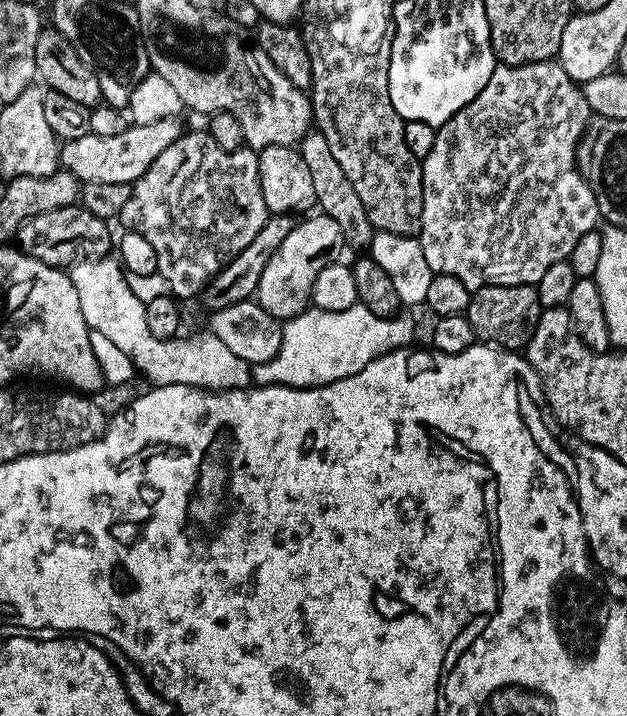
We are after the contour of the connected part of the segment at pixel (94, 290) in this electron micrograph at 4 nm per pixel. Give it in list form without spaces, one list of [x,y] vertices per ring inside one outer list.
[[[109,254],[99,258],[78,260],[71,265],[70,275],[74,282],[74,290],[78,290],[78,306],[82,306],[82,318],[86,318],[89,329],[97,331],[119,347],[130,358],[135,371],[140,376],[144,375],[149,385],[181,384],[194,386],[205,390],[223,390],[225,388],[247,388],[250,384],[250,366],[238,354],[234,354],[222,342],[222,338],[213,336],[211,331],[204,330],[201,336],[193,340],[159,340],[150,334],[146,326],[146,303],[140,301],[127,285],[125,271],[117,257]]]

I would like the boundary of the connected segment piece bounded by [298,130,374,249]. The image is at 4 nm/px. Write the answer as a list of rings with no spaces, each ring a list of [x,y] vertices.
[[[309,130],[300,141],[298,150],[302,154],[302,162],[306,162],[307,168],[310,169],[319,211],[325,216],[334,218],[334,222],[338,222],[342,238],[349,249],[367,249],[374,235],[372,223],[370,218],[366,218],[366,206],[362,206],[357,192],[354,191],[354,182],[350,182],[350,178],[346,178],[346,173],[342,171],[342,166],[338,166],[330,150],[330,142],[326,142],[326,138],[319,130]]]

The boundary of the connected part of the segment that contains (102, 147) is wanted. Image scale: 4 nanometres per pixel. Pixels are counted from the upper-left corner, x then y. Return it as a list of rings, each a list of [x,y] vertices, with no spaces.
[[[177,117],[162,118],[162,122],[149,124],[132,124],[122,134],[113,134],[111,138],[102,138],[93,132],[87,132],[82,138],[66,140],[60,146],[60,168],[74,174],[76,179],[89,184],[90,182],[122,182],[135,184],[136,179],[146,174],[148,167],[182,135],[181,121]]]

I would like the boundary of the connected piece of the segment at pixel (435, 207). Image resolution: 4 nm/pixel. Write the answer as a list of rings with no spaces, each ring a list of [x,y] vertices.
[[[555,59],[542,62],[530,62],[518,66],[497,66],[494,74],[490,74],[490,82],[482,86],[482,94],[474,98],[454,118],[450,118],[445,124],[435,129],[436,137],[430,152],[426,154],[420,169],[422,170],[422,218],[420,219],[420,235],[418,237],[422,246],[422,254],[426,254],[426,266],[434,274],[450,274],[462,282],[470,290],[483,288],[486,284],[494,286],[518,286],[519,284],[531,284],[535,286],[542,274],[546,274],[549,266],[554,262],[562,262],[568,259],[570,250],[574,250],[575,244],[582,238],[582,234],[590,234],[597,231],[602,217],[598,210],[598,202],[594,198],[594,190],[582,178],[580,169],[576,166],[576,148],[588,128],[590,113],[588,103],[584,97],[584,89],[562,70],[562,66]]]

